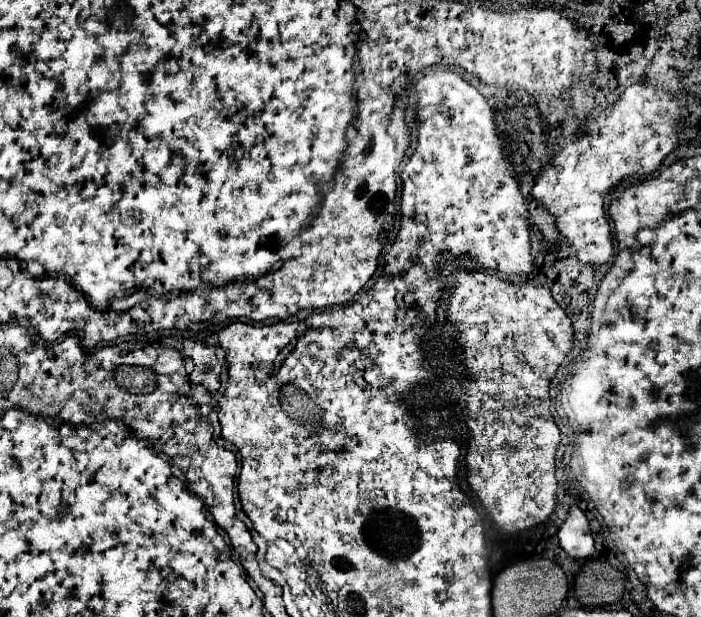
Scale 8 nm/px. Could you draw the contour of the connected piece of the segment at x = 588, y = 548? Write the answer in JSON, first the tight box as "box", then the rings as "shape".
{"box":[558,505,594,559],"shape":[[[572,505],[566,521],[558,531],[560,547],[574,559],[590,559],[594,555],[594,539],[590,525],[580,507]]]}

